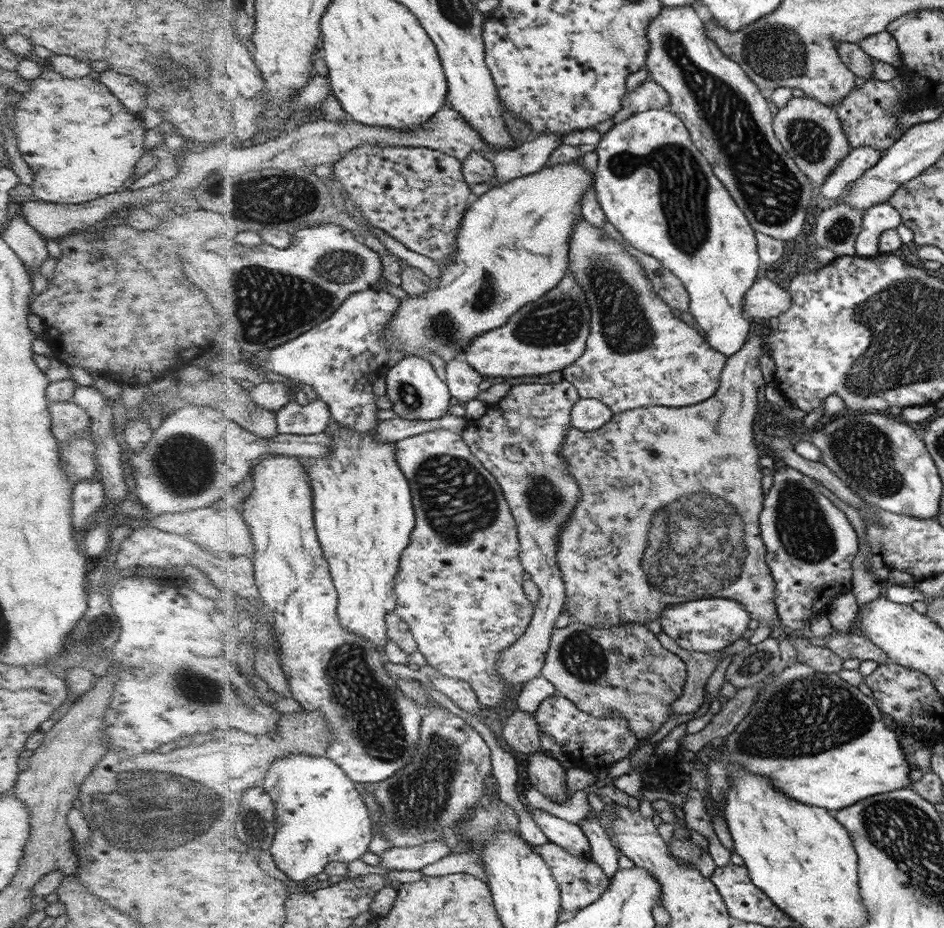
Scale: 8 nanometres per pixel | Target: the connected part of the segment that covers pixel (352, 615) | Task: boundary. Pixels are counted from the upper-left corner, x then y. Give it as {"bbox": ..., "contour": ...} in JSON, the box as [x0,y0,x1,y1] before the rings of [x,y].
{"bbox":[302,424,417,654],"contour":[[[344,424],[340,427],[340,437],[331,436],[335,440],[335,449],[327,458],[302,457],[302,461],[312,477],[317,529],[337,583],[342,624],[346,629],[370,638],[378,651],[385,654],[390,639],[389,615],[398,607],[397,577],[401,572],[401,558],[417,528],[413,486],[399,462],[397,442],[381,442],[377,430],[358,432]]]}

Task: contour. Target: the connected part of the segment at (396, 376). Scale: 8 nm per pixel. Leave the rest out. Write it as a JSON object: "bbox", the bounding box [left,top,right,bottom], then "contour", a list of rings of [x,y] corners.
{"bbox":[386,356,452,421],"contour":[[[409,356],[392,364],[386,371],[388,394],[394,401],[394,410],[408,420],[436,421],[448,415],[452,406],[452,394],[448,384],[440,378],[434,364],[427,357]]]}

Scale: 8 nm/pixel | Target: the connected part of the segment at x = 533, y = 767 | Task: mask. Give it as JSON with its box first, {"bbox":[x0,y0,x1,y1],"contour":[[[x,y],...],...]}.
{"bbox":[527,750,567,804],"contour":[[[544,750],[530,754],[527,773],[529,781],[532,782],[531,786],[535,786],[546,798],[551,796],[553,800],[558,800],[558,804],[567,801],[567,771],[550,754]]]}

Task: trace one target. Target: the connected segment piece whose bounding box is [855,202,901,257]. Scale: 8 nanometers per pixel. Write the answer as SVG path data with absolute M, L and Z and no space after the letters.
M878 203L863 213L860 235L856 237L856 255L874 257L878 254L879 237L901 224L900 213L889 203Z

